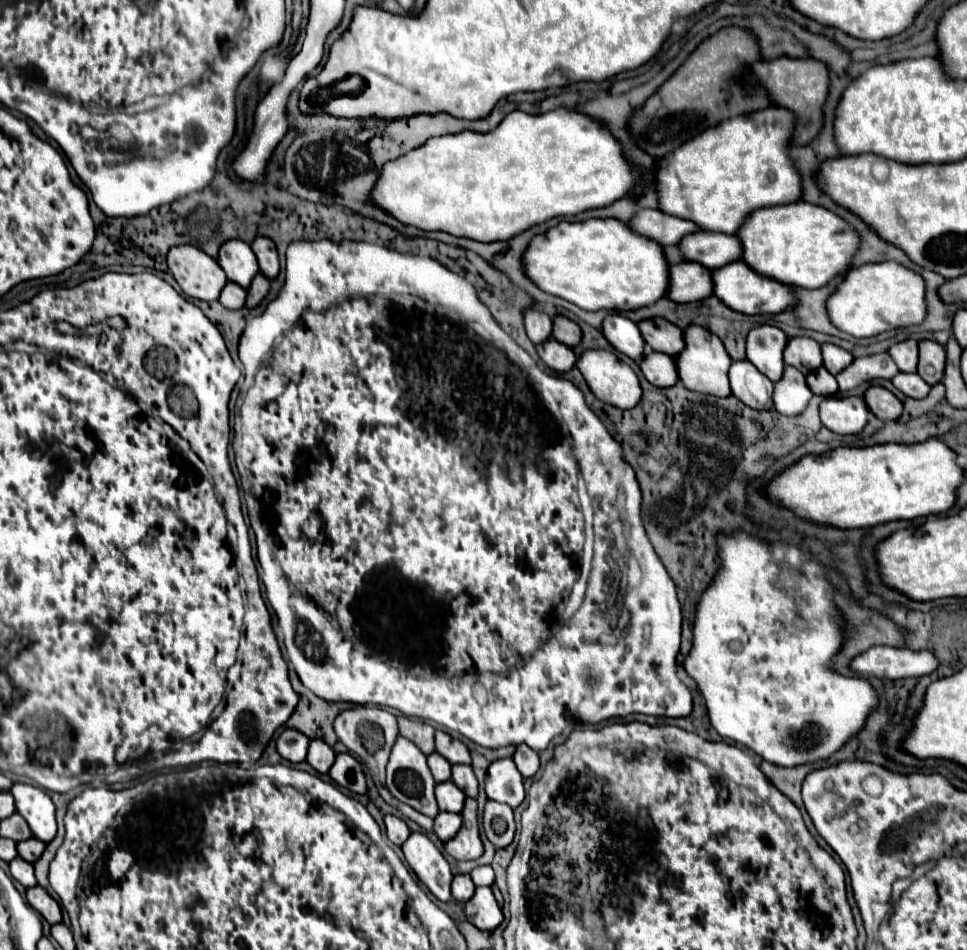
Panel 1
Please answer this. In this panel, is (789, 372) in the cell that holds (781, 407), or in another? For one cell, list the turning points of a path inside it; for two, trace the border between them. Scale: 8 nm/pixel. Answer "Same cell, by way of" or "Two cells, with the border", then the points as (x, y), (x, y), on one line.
Same cell, by way of (782, 390)

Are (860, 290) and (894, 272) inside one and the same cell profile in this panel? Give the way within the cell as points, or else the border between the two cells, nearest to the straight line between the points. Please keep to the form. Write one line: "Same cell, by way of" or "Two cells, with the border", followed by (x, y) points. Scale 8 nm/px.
Same cell, by way of (879, 287)

